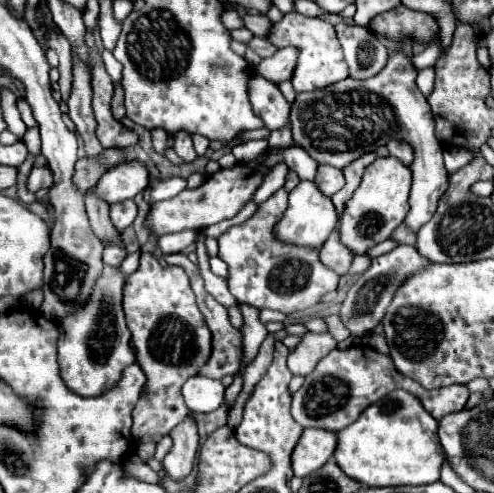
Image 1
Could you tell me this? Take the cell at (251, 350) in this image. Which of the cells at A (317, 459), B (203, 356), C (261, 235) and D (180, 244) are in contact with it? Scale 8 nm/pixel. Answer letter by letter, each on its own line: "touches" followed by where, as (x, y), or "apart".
A: apart
B: apart
C: touches (250, 305)
D: apart

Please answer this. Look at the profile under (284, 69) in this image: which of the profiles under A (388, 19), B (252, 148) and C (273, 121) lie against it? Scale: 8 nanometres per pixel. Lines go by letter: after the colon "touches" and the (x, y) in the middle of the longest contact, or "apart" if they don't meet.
A: apart
B: apart
C: touches (266, 78)

